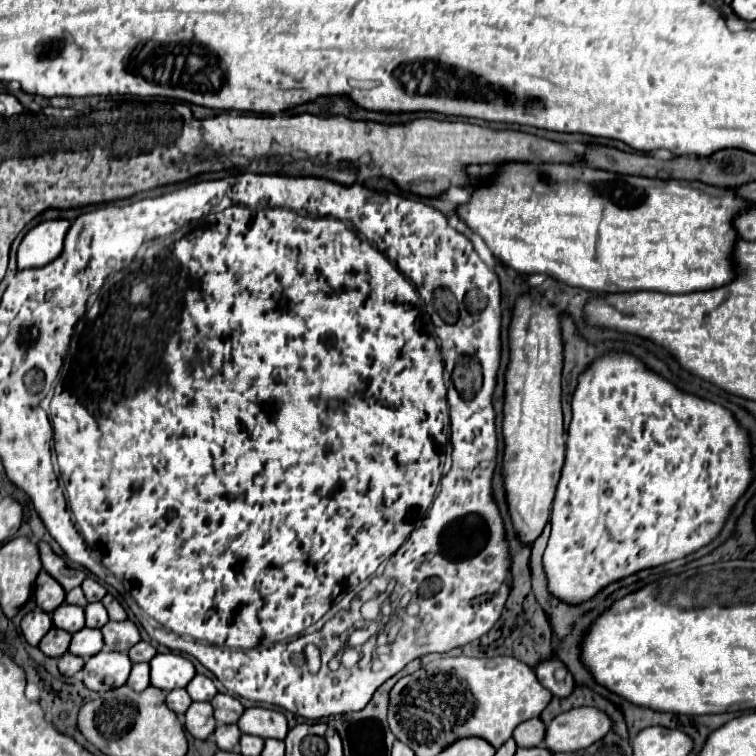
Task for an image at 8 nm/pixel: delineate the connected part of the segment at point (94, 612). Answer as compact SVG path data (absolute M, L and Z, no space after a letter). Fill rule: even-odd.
M92 602L84 608L86 612L86 626L88 628L102 628L108 622L108 614L106 608L100 602Z

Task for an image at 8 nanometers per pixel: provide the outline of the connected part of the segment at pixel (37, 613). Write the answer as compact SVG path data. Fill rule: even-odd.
M34 608L22 618L22 634L30 646L38 646L42 636L52 628L52 616L40 608Z

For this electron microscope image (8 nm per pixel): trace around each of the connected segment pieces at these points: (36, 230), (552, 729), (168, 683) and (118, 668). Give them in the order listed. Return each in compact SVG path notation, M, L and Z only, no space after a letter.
M46 220L28 230L18 246L18 270L42 268L54 262L62 254L68 228L68 220Z
M572 708L556 716L546 726L544 746L552 754L576 752L600 740L610 730L610 726L612 722L608 720L608 716L596 708Z
M156 654L150 660L150 684L166 692L174 688L186 688L194 674L194 664L178 654Z
M98 652L90 656L82 668L84 686L94 692L108 692L126 684L132 662L124 652Z

